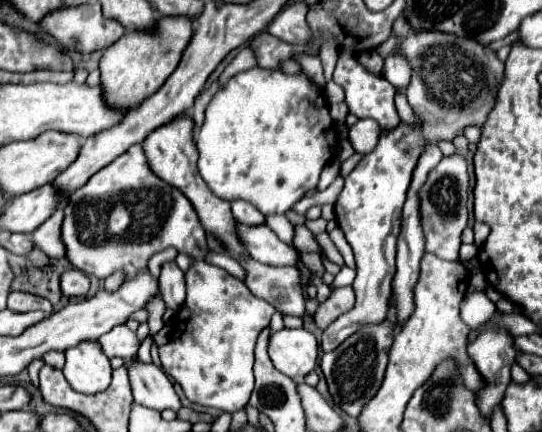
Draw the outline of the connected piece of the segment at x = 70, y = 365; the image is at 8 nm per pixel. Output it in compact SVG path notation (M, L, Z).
M95 342L77 344L65 350L63 374L75 392L89 396L95 392L105 392L111 384L109 358L105 358Z

